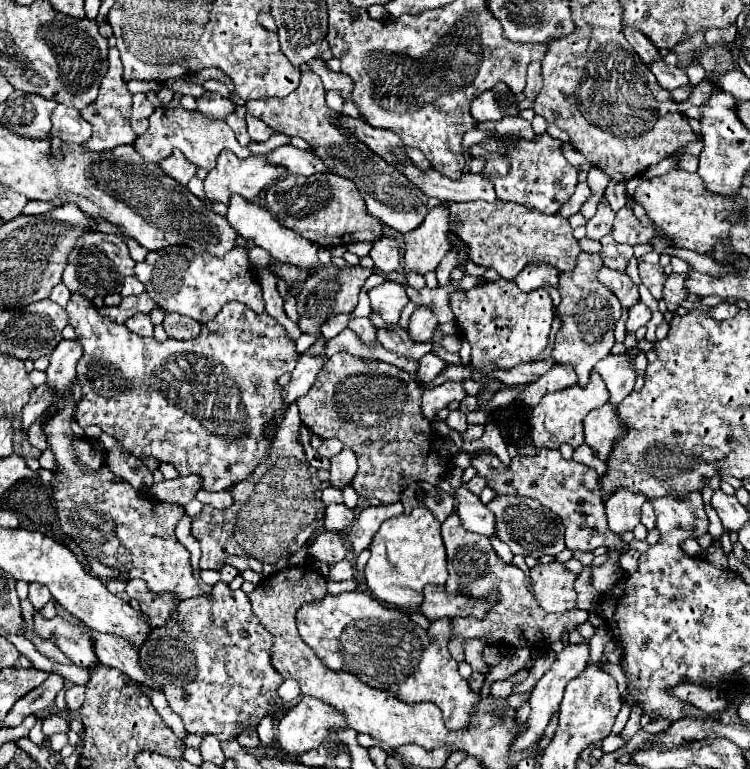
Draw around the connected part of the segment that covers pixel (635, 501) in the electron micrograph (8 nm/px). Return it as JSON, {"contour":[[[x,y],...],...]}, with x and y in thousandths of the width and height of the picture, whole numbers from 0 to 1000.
{"contour":[[[823,637],[815,648],[807,650],[807,666],[812,687],[823,694],[844,689],[855,679],[855,658],[863,648],[841,637]]]}

